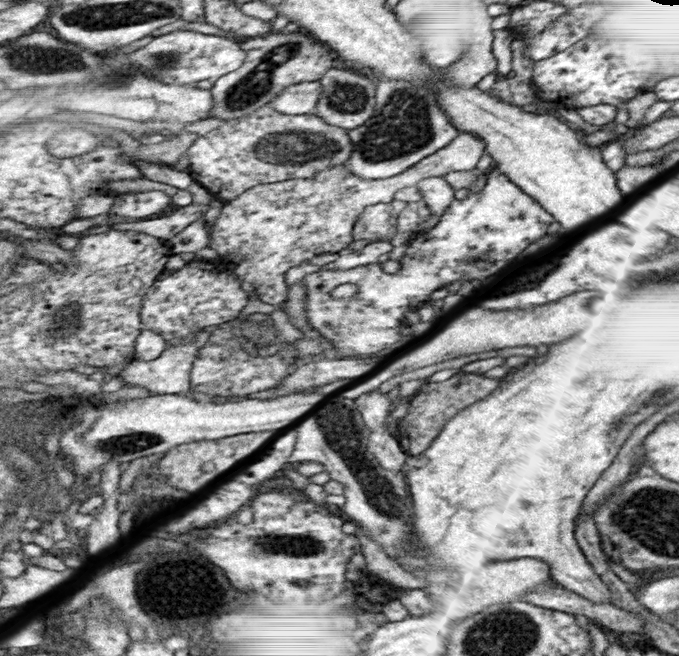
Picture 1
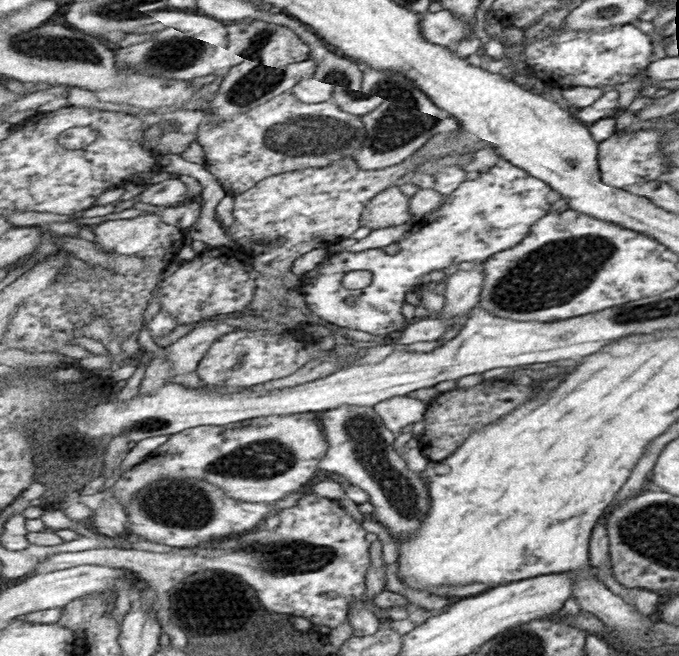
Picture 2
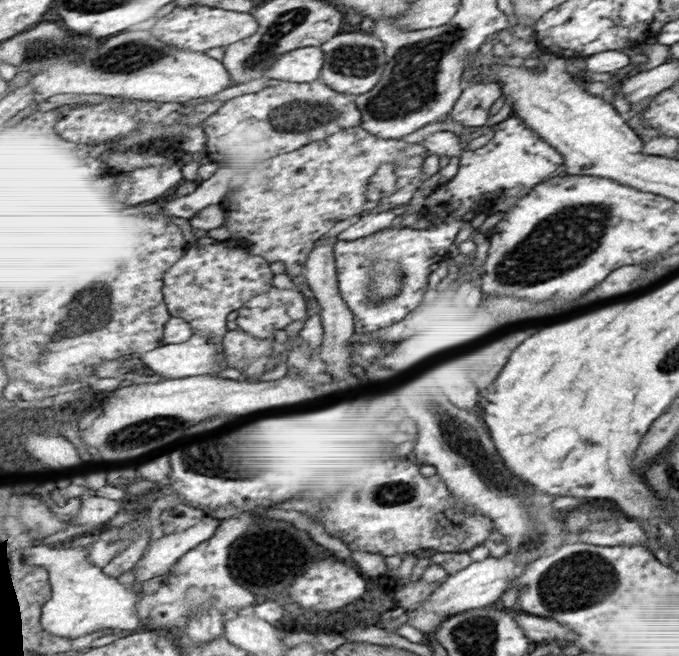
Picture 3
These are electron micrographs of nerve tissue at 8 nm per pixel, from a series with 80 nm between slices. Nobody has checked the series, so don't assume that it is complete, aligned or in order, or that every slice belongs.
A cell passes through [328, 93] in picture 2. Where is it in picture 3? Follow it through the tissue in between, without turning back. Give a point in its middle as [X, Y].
[305, 65]

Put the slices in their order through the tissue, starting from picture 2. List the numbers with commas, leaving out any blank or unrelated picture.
2, 1, 3

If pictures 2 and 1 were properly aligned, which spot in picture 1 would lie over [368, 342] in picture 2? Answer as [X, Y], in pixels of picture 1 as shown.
[361, 357]

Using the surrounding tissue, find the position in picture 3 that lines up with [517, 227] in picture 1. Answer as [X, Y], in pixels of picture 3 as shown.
[529, 170]

